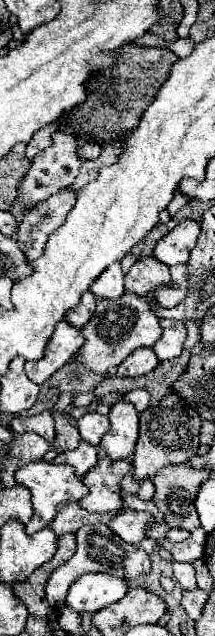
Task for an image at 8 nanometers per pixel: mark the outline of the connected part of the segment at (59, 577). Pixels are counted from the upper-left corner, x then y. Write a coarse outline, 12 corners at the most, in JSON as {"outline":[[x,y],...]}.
{"outline":[[106,524],[76,532],[76,554],[46,584],[52,606],[66,604],[74,580],[106,572],[146,574],[150,558]]}

